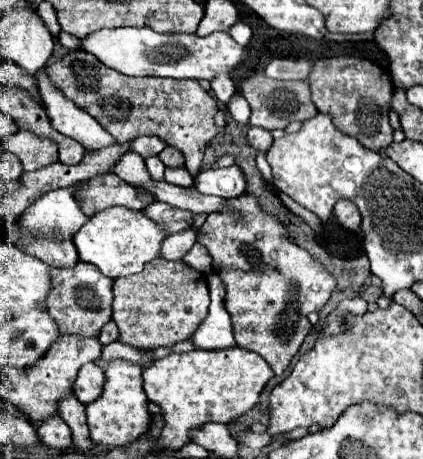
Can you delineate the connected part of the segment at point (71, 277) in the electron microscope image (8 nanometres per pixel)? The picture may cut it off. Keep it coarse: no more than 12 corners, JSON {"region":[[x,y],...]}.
{"region":[[90,263],[52,269],[48,313],[60,333],[98,337],[112,279]]}

